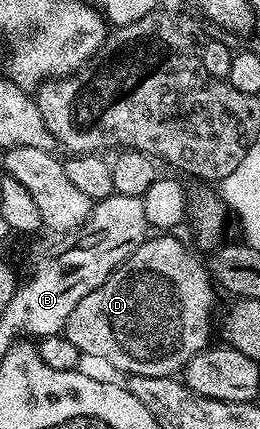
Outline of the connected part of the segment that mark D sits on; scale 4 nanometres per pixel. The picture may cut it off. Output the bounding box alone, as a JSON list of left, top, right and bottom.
[63,233,217,377]

